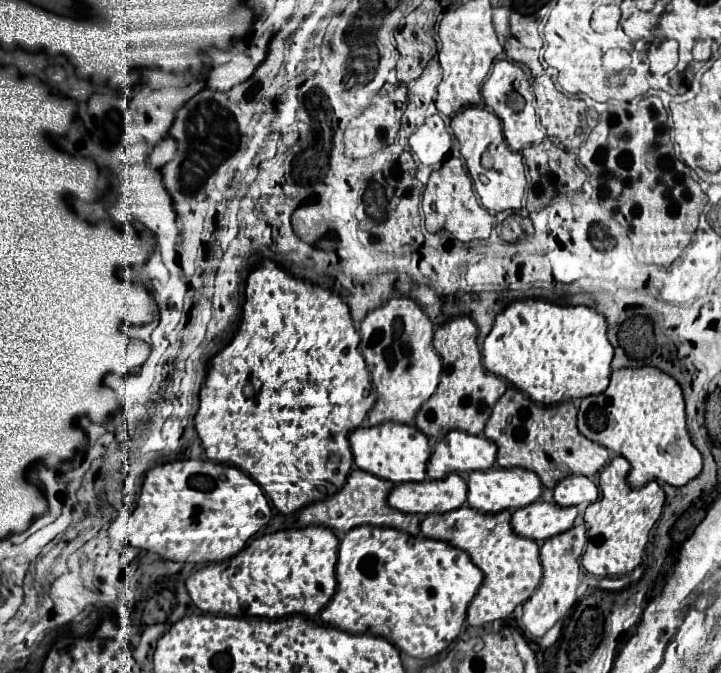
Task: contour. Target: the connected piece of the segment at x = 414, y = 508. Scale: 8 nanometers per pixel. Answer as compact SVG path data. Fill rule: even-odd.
M448 474L442 480L396 484L388 496L392 508L406 514L442 514L460 508L466 500L466 480Z

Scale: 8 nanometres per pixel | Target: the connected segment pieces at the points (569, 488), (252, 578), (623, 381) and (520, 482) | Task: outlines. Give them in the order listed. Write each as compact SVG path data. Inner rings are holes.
M568 476L554 488L554 502L560 506L578 506L582 502L596 502L598 486L588 476Z
M306 526L300 530L278 530L254 538L242 552L226 562L210 562L186 580L192 602L202 612L226 616L266 616L286 614L314 616L336 590L338 538L330 528Z
M654 366L614 370L610 386L602 394L580 400L578 430L614 454L624 456L630 462L628 480L636 488L650 480L684 486L702 472L702 456L686 430L682 388L670 374Z
M488 468L468 476L468 504L480 512L500 512L506 508L522 508L538 500L542 494L540 478L526 468Z

